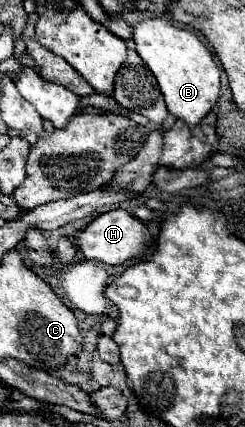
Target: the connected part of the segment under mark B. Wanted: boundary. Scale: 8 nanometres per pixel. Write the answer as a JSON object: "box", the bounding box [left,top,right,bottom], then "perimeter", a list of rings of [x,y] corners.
{"box":[132,18,220,126],"perimeter":[[[144,18],[132,26],[132,42],[138,56],[156,76],[168,112],[184,120],[188,126],[200,124],[200,120],[212,110],[220,94],[220,68],[210,48],[190,30],[178,28],[162,18]]]}

